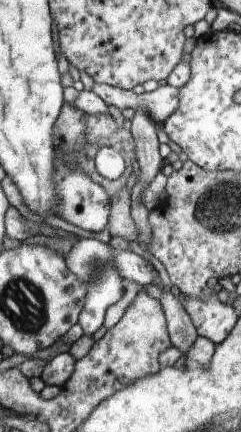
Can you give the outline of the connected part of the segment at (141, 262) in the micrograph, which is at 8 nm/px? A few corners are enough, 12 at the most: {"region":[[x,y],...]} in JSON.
{"region":[[116,247],[115,266],[143,287],[159,278],[150,262]]}

